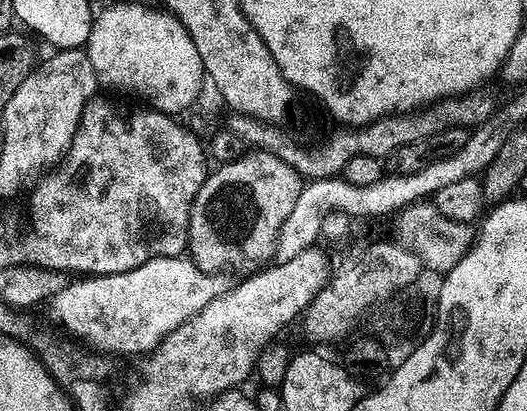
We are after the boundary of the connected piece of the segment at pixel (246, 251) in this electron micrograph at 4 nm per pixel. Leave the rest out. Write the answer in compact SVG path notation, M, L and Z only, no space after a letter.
M262 149L246 150L244 154L238 156L233 162L214 166L209 174L205 176L203 185L193 202L193 208L189 211L189 246L187 251L193 262L197 264L199 269L216 272L218 269L225 269L221 267L237 267L240 263L253 263L256 259L266 258L265 260L268 260L272 256L273 247L277 243L279 229L287 221L287 217L291 217L291 209L295 206L295 200L299 197L302 186L303 180L301 176L298 175L295 169L291 169L291 165L284 163L279 156L273 155L272 152Z

